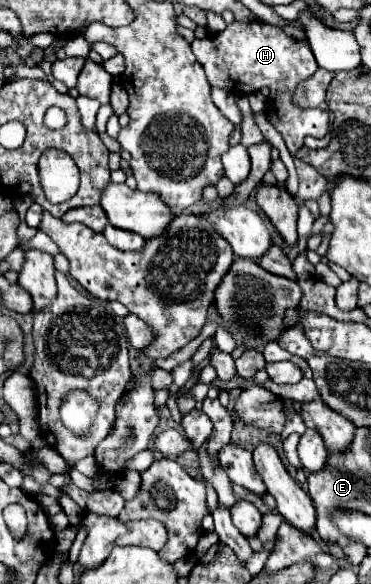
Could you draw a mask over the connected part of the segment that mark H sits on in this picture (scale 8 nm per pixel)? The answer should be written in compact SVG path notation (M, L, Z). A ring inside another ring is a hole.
M252 20L252 22L232 22L218 36L208 36L204 40L194 40L192 50L206 70L208 82L212 86L220 86L228 92L250 94L260 88L270 88L270 106L266 114L268 122L282 134L288 150L296 154L304 144L306 136L324 138L328 132L328 114L326 112L306 112L292 104L292 92L298 82L310 78L318 64L314 62L314 54L310 54L310 46L306 42L298 42L288 36L282 28Z

